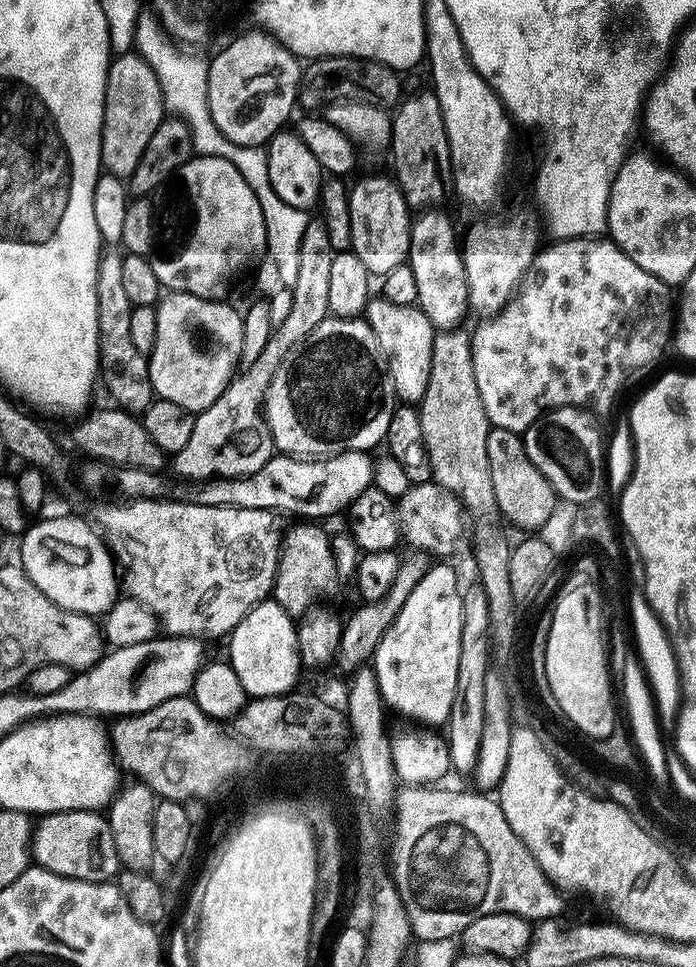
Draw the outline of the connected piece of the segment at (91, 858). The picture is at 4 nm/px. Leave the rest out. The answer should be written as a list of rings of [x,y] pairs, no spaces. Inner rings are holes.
[[[96,810],[86,812],[49,812],[43,817],[44,822],[37,825],[36,833],[31,846],[31,853],[39,867],[65,876],[71,880],[89,880],[95,884],[112,882],[119,877],[122,871],[118,846],[114,844],[112,827],[108,824],[107,815]]]

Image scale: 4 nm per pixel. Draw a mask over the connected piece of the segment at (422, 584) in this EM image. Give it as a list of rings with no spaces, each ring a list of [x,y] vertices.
[[[436,562],[428,573],[417,579],[404,600],[404,604],[395,613],[396,621],[383,629],[383,635],[377,642],[374,653],[374,667],[380,693],[385,705],[412,720],[421,720],[424,724],[443,725],[453,715],[458,700],[458,658],[462,646],[462,606],[464,597],[462,587],[456,581],[456,572],[448,562]]]

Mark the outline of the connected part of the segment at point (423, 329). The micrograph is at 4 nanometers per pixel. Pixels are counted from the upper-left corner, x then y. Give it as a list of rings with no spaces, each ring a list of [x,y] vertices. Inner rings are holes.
[[[383,298],[369,299],[366,319],[388,358],[388,369],[396,387],[396,395],[404,402],[419,402],[429,395],[430,366],[432,365],[432,323],[416,306],[398,306]]]

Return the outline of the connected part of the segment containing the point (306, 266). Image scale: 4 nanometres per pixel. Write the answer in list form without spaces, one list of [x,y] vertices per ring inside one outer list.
[[[309,223],[304,231],[302,246],[298,258],[298,282],[296,287],[291,289],[292,305],[288,308],[288,313],[284,316],[284,322],[280,330],[266,342],[265,348],[259,354],[257,361],[248,366],[243,373],[244,376],[237,375],[231,384],[224,389],[220,395],[205,412],[199,413],[194,422],[194,434],[190,434],[190,442],[182,446],[180,452],[175,453],[170,460],[170,468],[177,472],[184,480],[202,480],[201,482],[211,482],[217,478],[241,478],[252,476],[256,471],[262,470],[269,459],[274,455],[274,445],[272,443],[272,431],[268,429],[268,421],[265,420],[262,407],[264,405],[264,395],[268,392],[268,386],[274,374],[285,363],[288,351],[297,344],[303,345],[311,334],[323,320],[329,319],[330,313],[330,262],[334,255],[334,250],[330,246],[327,227],[323,223]]]

